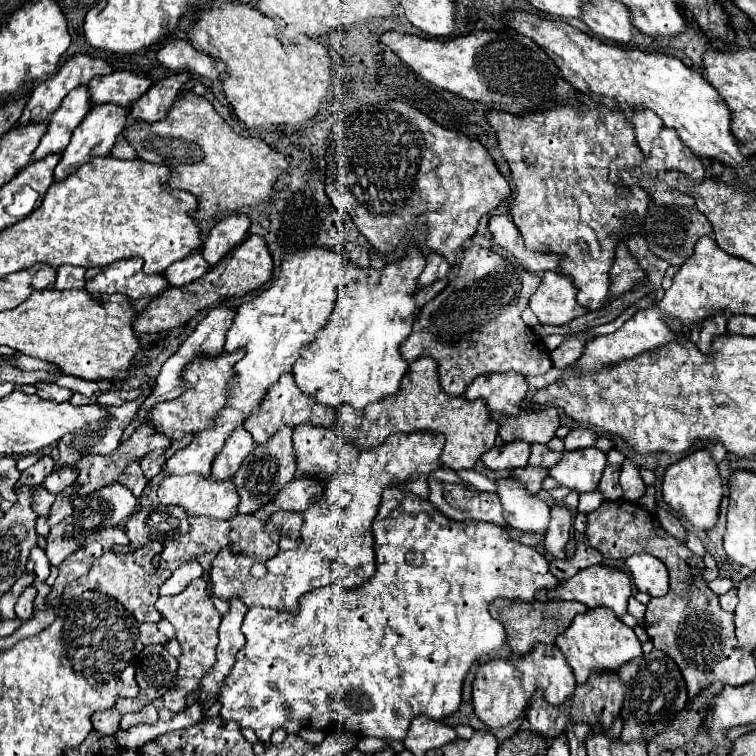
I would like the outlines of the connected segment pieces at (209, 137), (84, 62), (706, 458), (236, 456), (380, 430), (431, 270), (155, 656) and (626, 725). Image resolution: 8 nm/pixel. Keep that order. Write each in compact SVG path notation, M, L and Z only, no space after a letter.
M193 92L181 94L173 104L173 110L161 122L145 124L145 126L127 124L125 138L135 148L141 160L147 160L153 164L159 164L163 160L169 166L171 170L169 184L173 188L187 190L197 196L199 208L197 212L193 212L195 220L213 220L217 216L239 212L241 208L251 208L263 202L271 202L271 198L275 196L277 178L289 168L289 160L281 152L269 148L261 138L243 138L235 134L233 128L215 112L213 104L201 96L195 96Z
M77 54L77 56L69 58L55 76L47 78L33 90L33 94L19 118L19 126L45 122L59 108L61 100L73 88L85 86L95 76L103 76L103 74L111 74L111 72L113 72L111 66L101 58L91 58L85 54Z
M697 450L667 468L661 490L663 490L663 500L665 504L669 504L669 508L679 508L679 512L695 528L711 530L717 524L717 516L719 516L719 504L723 498L721 486L723 486L721 476L717 472L717 464L713 462L711 454L707 450Z
M245 428L235 430L229 436L229 442L225 442L221 454L217 456L217 462L213 462L213 480L233 480L233 476L237 474L239 466L243 464L243 460L253 452L257 444L253 442L253 438L249 438L249 432Z
M419 358L417 362L409 364L407 374L401 380L401 388L395 396L387 398L385 402L377 402L363 410L363 416L357 424L357 418L351 420L351 432L355 434L357 428L363 432L363 448L379 446L387 436L395 432L417 432L417 430L435 430L445 436L445 448L441 454L441 466L451 470L465 470L473 468L475 462L481 458L483 452L489 452L495 446L497 438L497 422L489 418L487 406L481 400L465 400L465 398L449 398L439 386L437 378L437 364L431 358Z
M431 252L427 256L427 266L425 266L423 274L417 280L417 290L421 290L421 288L425 288L425 286L429 286L429 284L433 284L433 282L437 282L441 278L445 278L449 270L451 270L449 262L445 262L445 258L439 258L439 254Z
M161 644L145 646L137 656L137 684L141 692L137 698L131 698L133 712L141 712L143 706L157 702L177 684L177 660Z
M651 650L641 658L633 658L633 662L621 666L617 676L627 688L625 704L621 710L621 718L623 718L621 742L627 744L637 740L649 742L651 738L661 734L665 726L669 726L687 704L687 688L685 688L685 680L681 678L681 670L677 670L677 664L661 650Z

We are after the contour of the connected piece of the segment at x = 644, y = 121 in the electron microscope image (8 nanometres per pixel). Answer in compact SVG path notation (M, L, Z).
M643 110L641 114L633 114L631 122L633 122L635 134L637 134L639 148L643 150L645 156L649 156L651 154L651 146L653 146L655 138L659 136L661 128L663 128L661 118L657 118L657 114L653 114L649 110Z

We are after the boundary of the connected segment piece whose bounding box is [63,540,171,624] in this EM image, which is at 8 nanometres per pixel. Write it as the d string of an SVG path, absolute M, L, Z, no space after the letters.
M153 540L151 544L147 544L139 550L127 552L127 554L115 554L115 552L103 554L93 564L89 574L85 574L85 578L79 578L77 582L71 582L65 588L63 598L73 598L73 596L79 596L87 590L99 590L103 594L109 594L117 602L121 602L127 610L131 610L131 614L137 618L137 622L155 622L157 624L161 620L161 614L155 610L155 602L159 598L159 588L171 576L171 570L161 568L161 566L153 566L153 558L157 554L161 554L161 550L163 550L161 542Z

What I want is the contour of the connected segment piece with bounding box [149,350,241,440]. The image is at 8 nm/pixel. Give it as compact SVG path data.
M241 350L235 352L235 354L223 352L217 358L197 358L195 362L191 362L189 368L185 368L185 374L183 374L183 380L187 384L185 394L179 396L177 400L159 402L151 410L149 422L153 424L155 432L165 434L169 440L181 440L187 434L197 434L201 430L213 428L215 418L219 416L219 412L227 404L227 398L229 398L229 392L231 392L231 380L235 378L233 364L239 358L241 358Z

